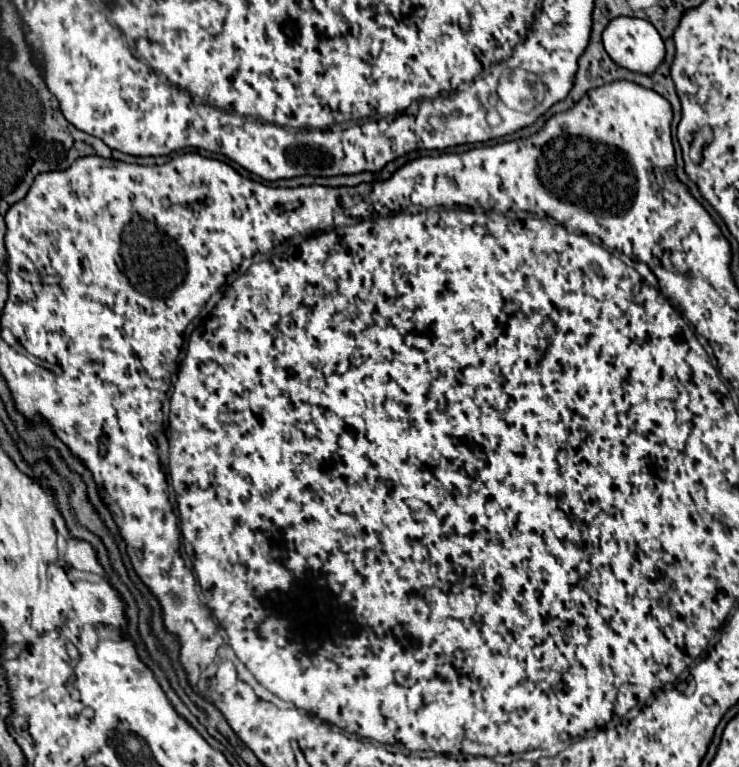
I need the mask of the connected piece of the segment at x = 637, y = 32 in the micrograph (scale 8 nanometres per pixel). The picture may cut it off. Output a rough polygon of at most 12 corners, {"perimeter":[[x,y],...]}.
{"perimeter":[[614,18],[608,56],[630,72],[654,74],[664,62],[658,30],[642,18]]}

